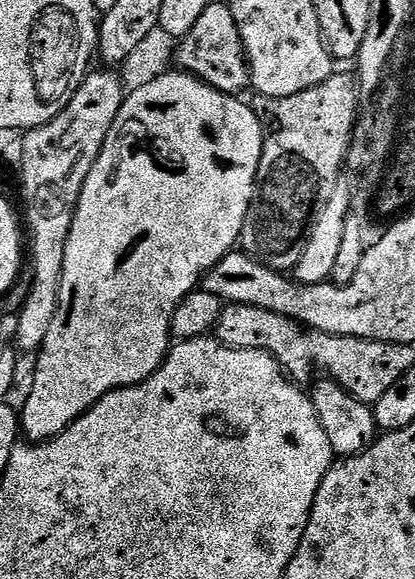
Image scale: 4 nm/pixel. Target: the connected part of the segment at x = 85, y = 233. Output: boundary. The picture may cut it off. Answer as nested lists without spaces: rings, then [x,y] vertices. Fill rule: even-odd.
[[[167,71],[146,87],[125,96],[118,131],[113,131],[105,140],[104,149],[94,163],[77,201],[76,213],[65,239],[65,262],[62,265],[56,314],[50,323],[50,331],[47,332],[45,341],[35,354],[36,374],[32,377],[32,394],[25,399],[24,409],[22,408],[22,433],[29,442],[51,441],[60,433],[65,433],[107,393],[131,385],[141,385],[143,381],[153,377],[164,358],[168,356],[176,306],[182,304],[188,295],[198,289],[209,269],[213,269],[227,253],[237,248],[236,240],[239,239],[244,224],[247,221],[249,224],[250,214],[258,197],[260,160],[266,130],[260,118],[256,116],[255,108],[251,104],[243,105],[239,96],[218,91],[190,73],[175,72]],[[100,181],[104,181],[105,189],[100,189]]]

